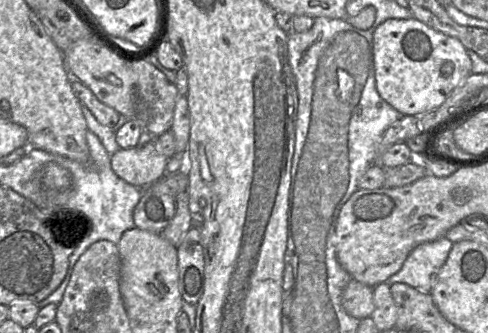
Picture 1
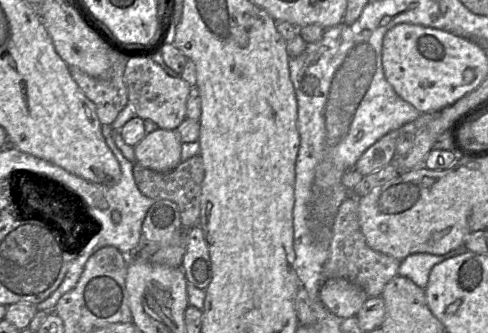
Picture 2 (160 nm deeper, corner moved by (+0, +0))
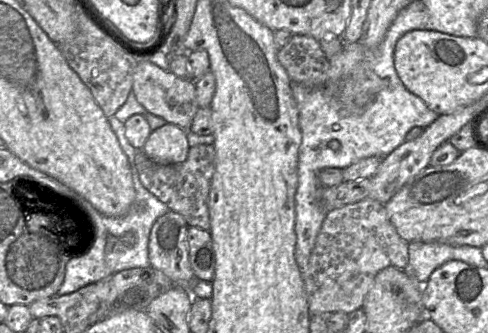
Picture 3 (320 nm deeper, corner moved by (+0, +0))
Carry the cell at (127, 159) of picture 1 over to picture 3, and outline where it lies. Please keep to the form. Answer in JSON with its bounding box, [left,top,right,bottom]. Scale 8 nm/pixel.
[142,123,189,165]

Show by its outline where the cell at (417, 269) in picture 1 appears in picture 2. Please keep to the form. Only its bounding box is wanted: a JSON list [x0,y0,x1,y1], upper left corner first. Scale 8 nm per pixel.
[398,245,468,290]

